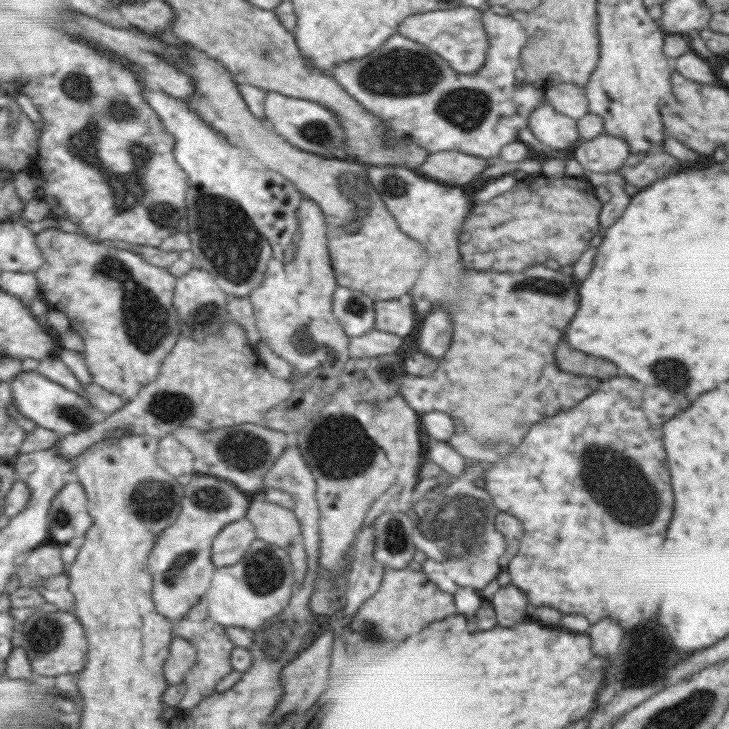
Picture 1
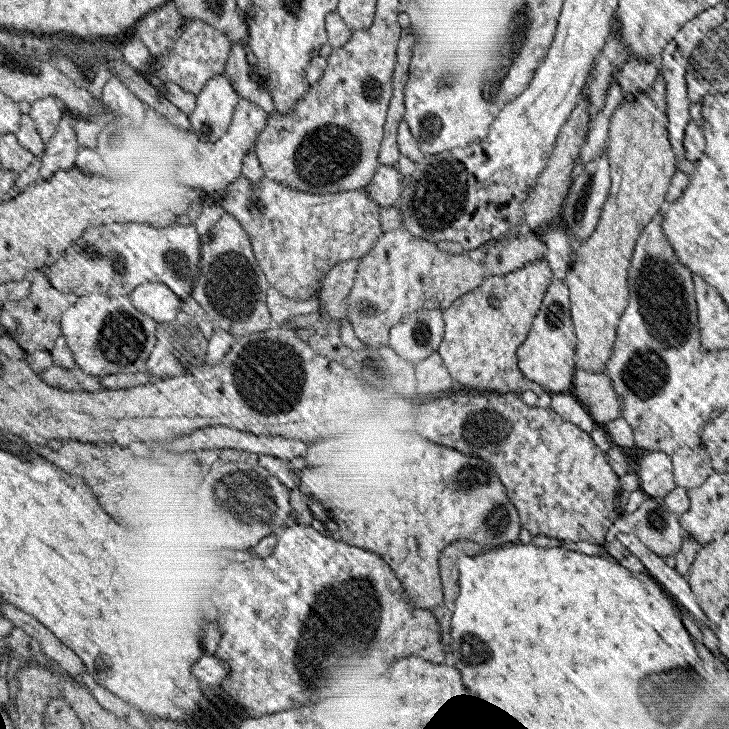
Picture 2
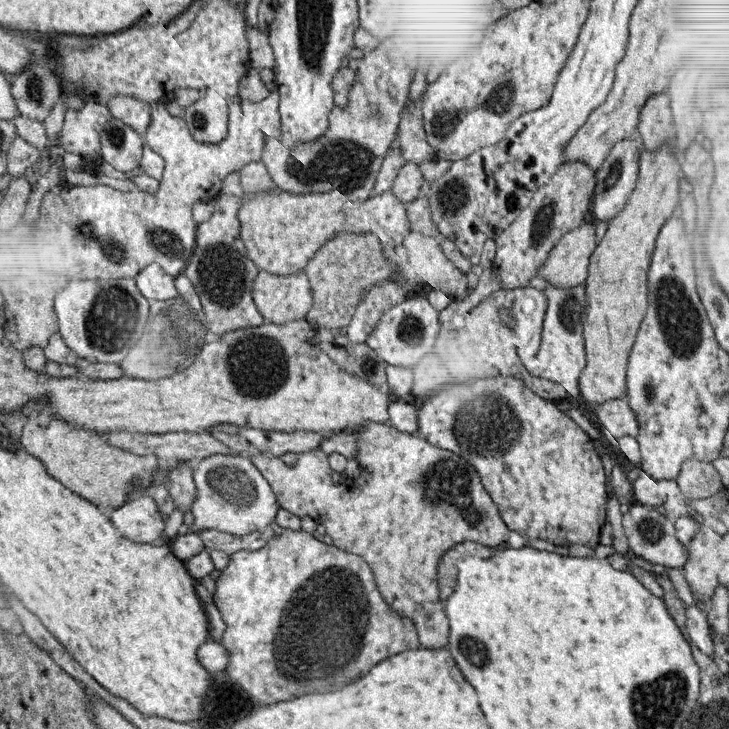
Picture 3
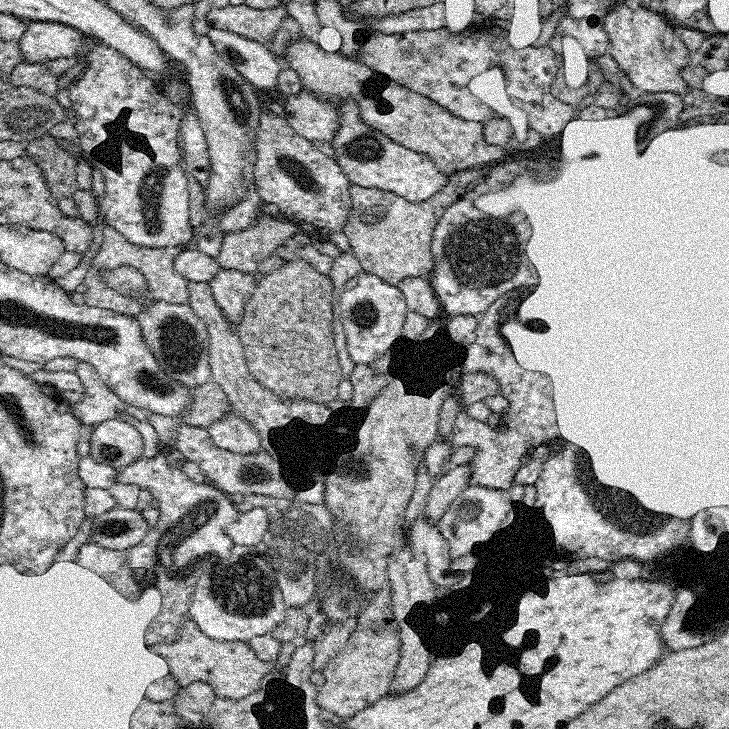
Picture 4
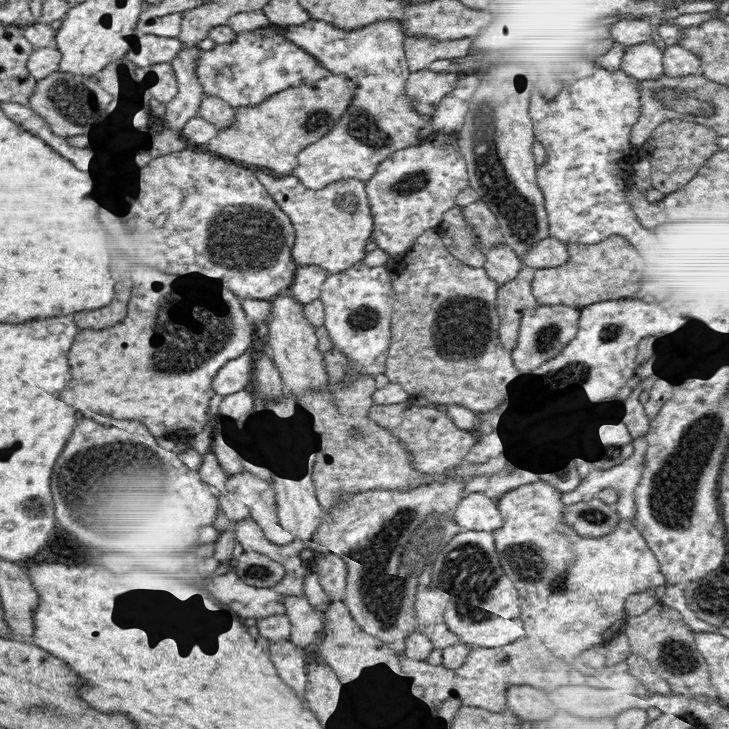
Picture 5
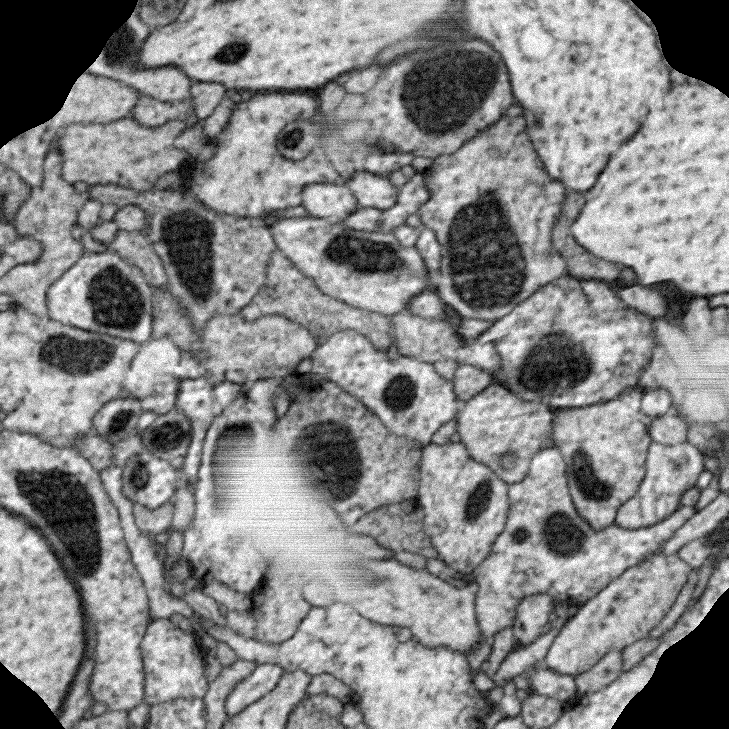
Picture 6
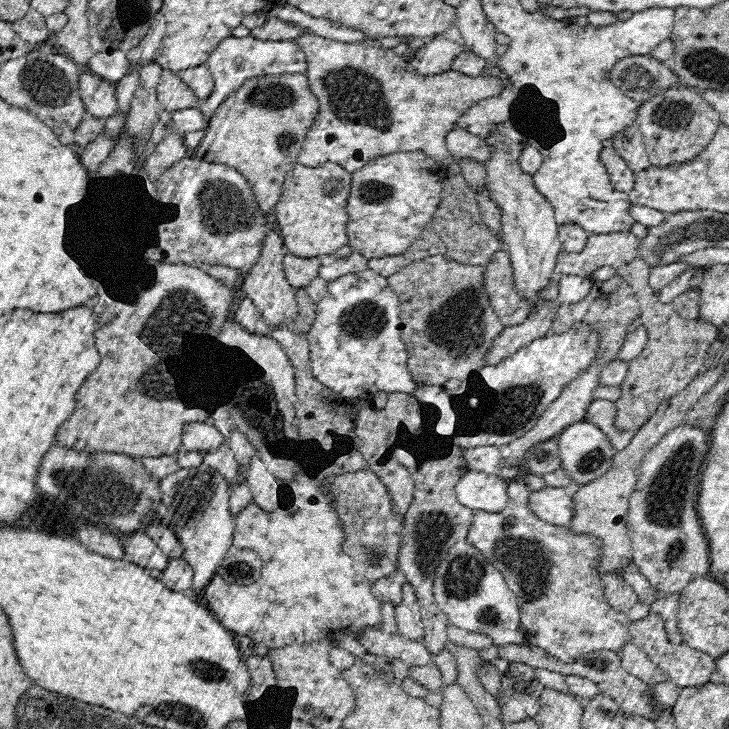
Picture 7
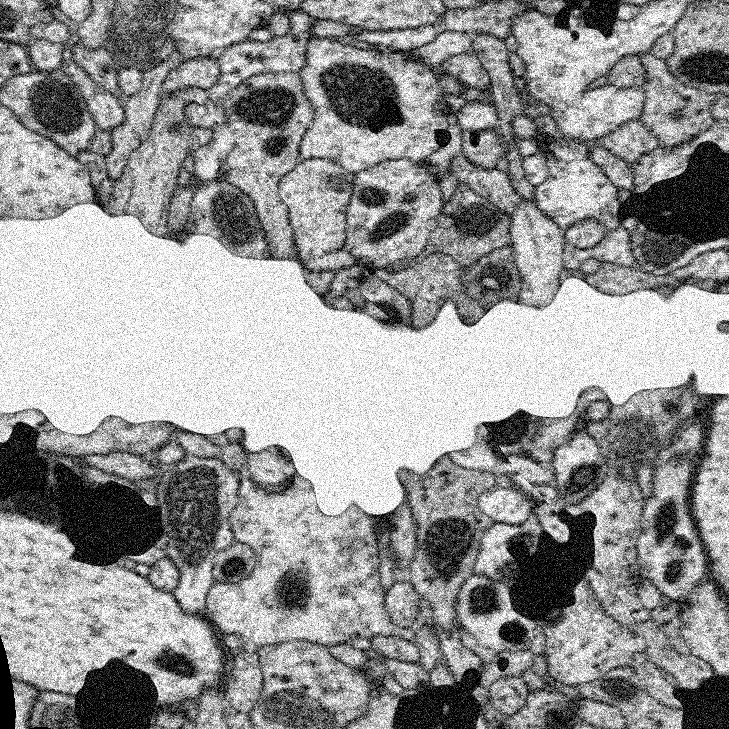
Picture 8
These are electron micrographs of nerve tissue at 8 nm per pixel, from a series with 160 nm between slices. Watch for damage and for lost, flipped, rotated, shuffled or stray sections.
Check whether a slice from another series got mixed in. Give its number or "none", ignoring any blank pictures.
none

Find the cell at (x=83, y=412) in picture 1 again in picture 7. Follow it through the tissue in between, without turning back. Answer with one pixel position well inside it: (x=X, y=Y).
(x=587, y=454)

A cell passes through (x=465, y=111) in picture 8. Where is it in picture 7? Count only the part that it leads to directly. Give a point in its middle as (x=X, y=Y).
(x=559, y=93)

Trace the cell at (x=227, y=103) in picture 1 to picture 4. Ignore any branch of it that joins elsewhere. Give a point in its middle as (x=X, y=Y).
(x=391, y=237)

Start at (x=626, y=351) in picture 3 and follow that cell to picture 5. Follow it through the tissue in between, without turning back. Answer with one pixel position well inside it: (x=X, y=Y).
(x=270, y=135)

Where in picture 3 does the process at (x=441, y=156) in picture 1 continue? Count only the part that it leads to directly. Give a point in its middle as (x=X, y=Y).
(x=617, y=416)

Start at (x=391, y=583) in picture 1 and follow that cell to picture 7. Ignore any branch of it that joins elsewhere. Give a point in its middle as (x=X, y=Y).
(x=384, y=713)

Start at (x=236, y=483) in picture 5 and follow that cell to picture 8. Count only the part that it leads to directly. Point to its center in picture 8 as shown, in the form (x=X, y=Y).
(x=268, y=467)

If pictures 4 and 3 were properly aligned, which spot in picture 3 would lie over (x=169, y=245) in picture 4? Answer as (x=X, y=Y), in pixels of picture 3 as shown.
(x=426, y=140)

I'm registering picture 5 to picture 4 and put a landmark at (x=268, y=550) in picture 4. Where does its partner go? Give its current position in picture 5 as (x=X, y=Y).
(x=462, y=544)

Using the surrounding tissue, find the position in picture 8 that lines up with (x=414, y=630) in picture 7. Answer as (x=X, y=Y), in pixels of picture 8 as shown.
(x=409, y=628)

